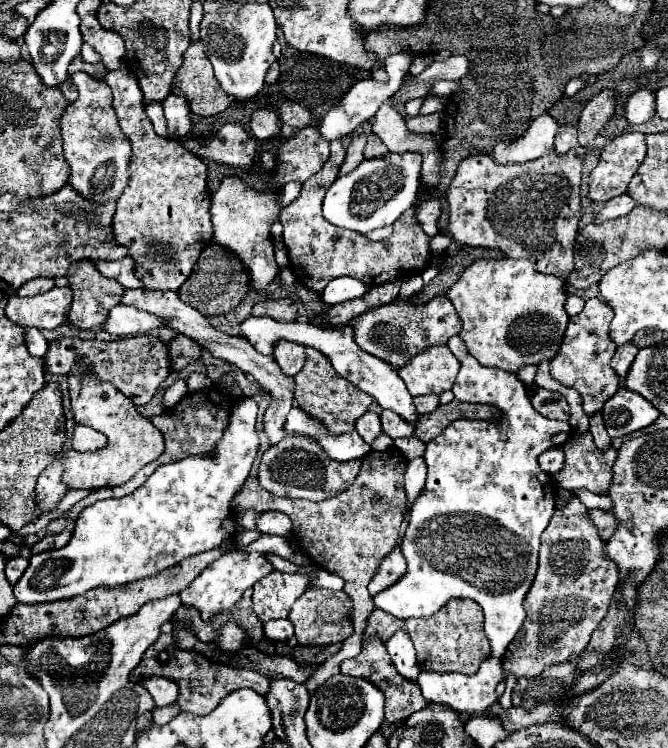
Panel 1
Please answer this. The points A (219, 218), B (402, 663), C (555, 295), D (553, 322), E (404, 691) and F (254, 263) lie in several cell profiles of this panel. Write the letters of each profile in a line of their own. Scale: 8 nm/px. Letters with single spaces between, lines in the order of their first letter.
A F
B
C D
E

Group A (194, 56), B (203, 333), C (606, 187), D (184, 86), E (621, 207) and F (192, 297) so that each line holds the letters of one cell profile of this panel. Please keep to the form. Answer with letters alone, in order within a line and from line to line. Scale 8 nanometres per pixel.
A D
B
C
E
F

